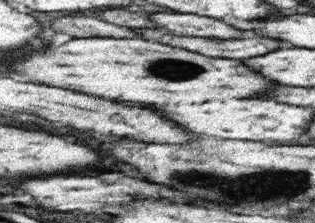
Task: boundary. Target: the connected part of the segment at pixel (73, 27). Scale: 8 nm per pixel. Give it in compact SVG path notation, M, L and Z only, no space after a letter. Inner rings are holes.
M69 16L69 18L57 18L55 22L55 30L67 32L75 38L141 38L137 36L135 30L131 28L123 28L119 24L111 24L105 20L97 20L91 16Z

